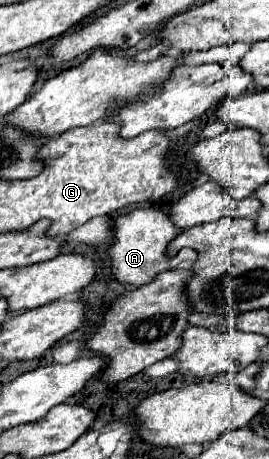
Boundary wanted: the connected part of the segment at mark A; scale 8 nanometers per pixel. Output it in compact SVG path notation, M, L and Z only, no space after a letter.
M139 207L115 219L115 237L109 249L113 261L113 275L117 281L123 281L133 287L141 287L153 281L159 273L171 271L177 267L193 267L197 253L195 251L179 251L175 257L167 255L167 245L181 235L181 229L171 223L169 211L161 207Z

